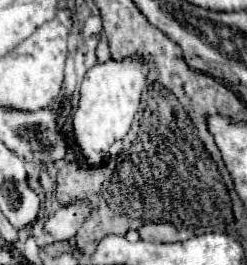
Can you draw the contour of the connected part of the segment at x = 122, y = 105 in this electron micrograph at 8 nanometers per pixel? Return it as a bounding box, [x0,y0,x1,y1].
[73,55,151,165]

